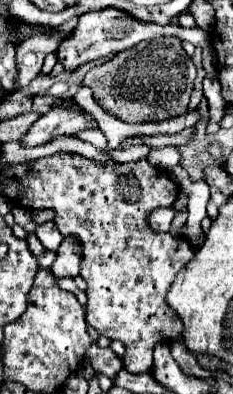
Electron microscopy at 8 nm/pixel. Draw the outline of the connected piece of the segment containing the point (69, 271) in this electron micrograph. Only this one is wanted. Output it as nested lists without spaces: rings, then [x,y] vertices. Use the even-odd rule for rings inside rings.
[[[65,237],[61,247],[57,249],[57,259],[51,267],[55,277],[77,277],[81,263],[81,243],[75,237]]]

